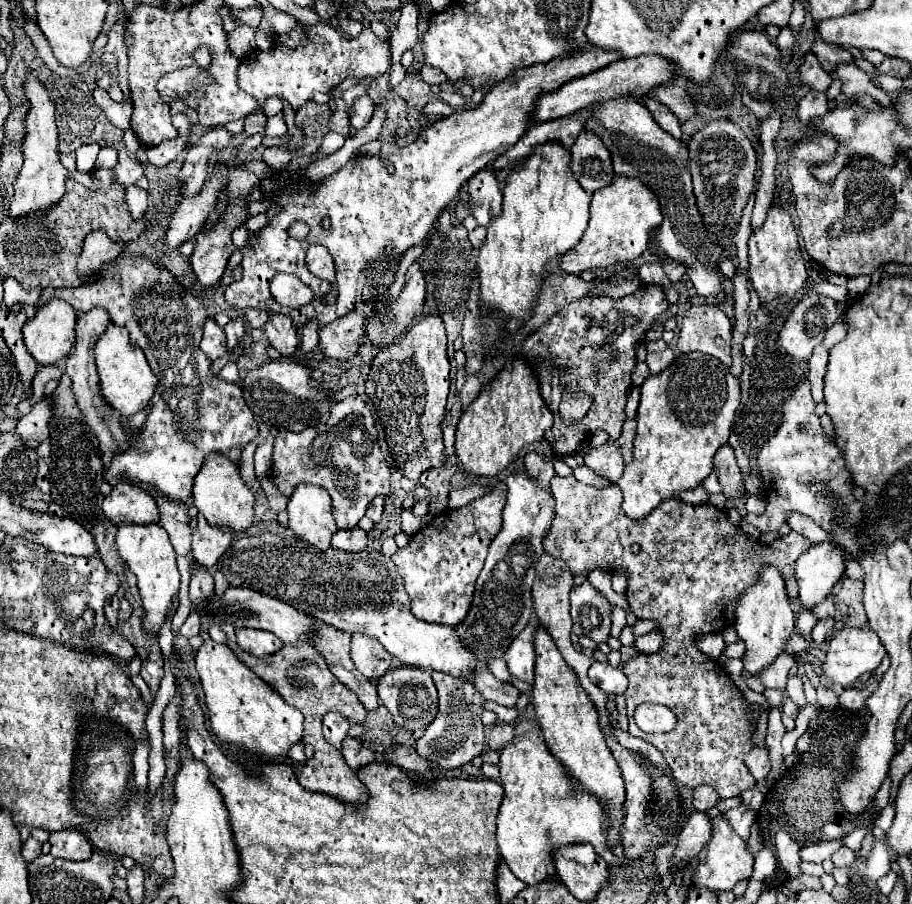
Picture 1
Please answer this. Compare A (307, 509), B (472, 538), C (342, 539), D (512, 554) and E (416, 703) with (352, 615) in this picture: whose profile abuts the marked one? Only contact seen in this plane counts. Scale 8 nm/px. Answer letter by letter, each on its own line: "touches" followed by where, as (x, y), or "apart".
A: touches (311, 544)
B: touches (410, 599)
C: touches (348, 551)
D: touches (465, 646)
E: touches (412, 666)

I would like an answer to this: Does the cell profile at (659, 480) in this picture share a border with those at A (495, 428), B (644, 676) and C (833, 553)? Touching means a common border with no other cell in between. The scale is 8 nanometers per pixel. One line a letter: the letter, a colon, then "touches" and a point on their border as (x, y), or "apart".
A: apart
B: touches (647, 514)
C: apart

